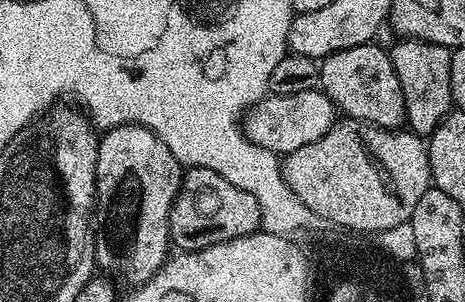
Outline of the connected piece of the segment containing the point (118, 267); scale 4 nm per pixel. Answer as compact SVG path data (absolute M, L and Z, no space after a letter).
M125 123L101 132L96 153L95 212L92 216L92 227L97 235L94 262L99 272L110 277L119 275L124 282L130 283L126 285L137 285L146 283L160 270L168 258L166 247L171 246L170 209L182 187L183 174L184 168L176 157L172 157L172 149L168 149L168 145L148 128Z

